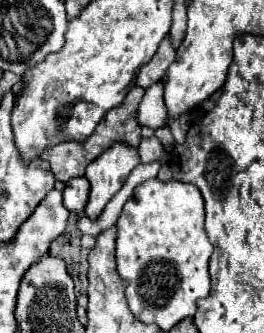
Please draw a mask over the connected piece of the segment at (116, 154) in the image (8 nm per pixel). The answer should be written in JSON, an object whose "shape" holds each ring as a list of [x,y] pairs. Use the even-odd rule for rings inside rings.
{"shape":[[[118,140],[86,168],[86,178],[90,180],[90,200],[86,204],[88,218],[100,216],[104,206],[124,186],[138,164],[138,150]]]}

